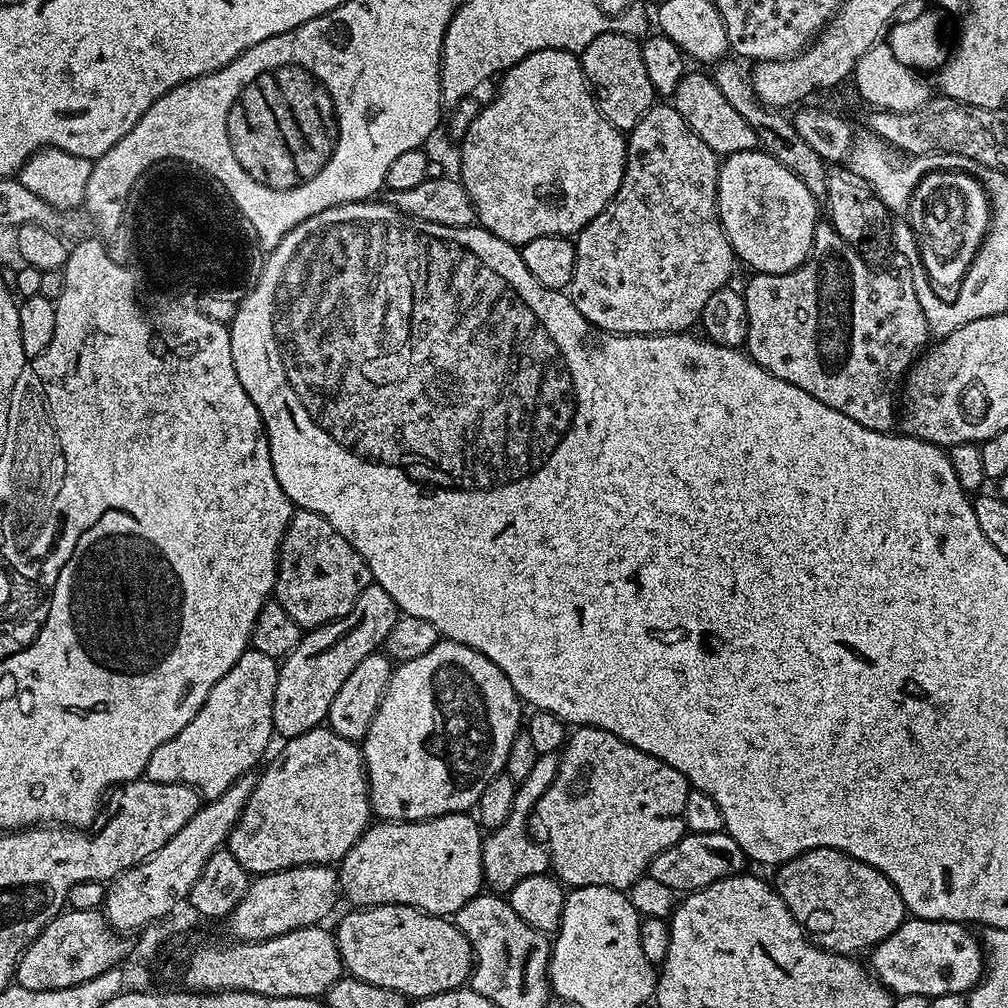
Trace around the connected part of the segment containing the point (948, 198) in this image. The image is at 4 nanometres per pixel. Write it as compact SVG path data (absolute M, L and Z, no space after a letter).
M928 172L912 191L906 215L928 279L937 289L955 289L968 273L972 259L988 233L988 221L992 219L984 187L975 176L966 172Z

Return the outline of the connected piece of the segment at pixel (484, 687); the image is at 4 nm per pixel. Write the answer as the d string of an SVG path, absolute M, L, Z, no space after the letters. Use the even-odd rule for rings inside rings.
M441 638L434 646L434 650L429 650L427 654L413 658L411 662L396 664L392 669L392 677L388 683L386 694L374 714L374 722L370 722L370 730L364 735L362 741L364 770L368 773L368 797L372 803L373 813L381 821L429 820L446 814L475 809L478 798L482 794L482 790L486 790L490 778L503 773L506 754L510 754L510 746L514 746L514 738L522 731L520 708L522 709L522 701L520 695L514 690L514 686L510 686L510 678L506 678L506 674L502 674L502 670L498 670L498 666L494 666L490 662L490 658L478 654L478 650L470 650L470 646L462 646L453 640Z

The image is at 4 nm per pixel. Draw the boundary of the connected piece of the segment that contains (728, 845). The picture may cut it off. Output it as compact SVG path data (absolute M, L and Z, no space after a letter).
M688 832L681 840L674 842L674 846L662 850L662 854L650 862L646 874L668 886L675 894L687 894L702 890L727 876L741 875L745 871L744 864L746 857L742 846L738 846L738 842L734 842L734 838L730 838L727 832Z

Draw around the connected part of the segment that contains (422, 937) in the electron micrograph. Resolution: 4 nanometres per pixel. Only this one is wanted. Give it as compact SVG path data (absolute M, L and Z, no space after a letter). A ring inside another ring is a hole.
M379 904L373 908L348 910L340 925L334 928L334 935L347 975L357 976L362 982L370 982L374 986L386 986L386 990L398 990L409 998L449 992L467 985L472 975L472 947L455 923L442 916L419 912L410 906Z

